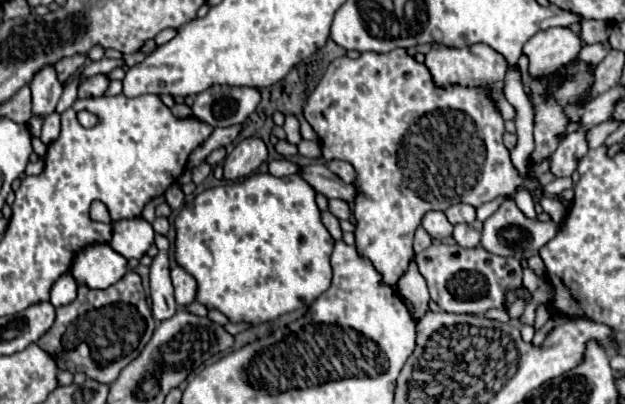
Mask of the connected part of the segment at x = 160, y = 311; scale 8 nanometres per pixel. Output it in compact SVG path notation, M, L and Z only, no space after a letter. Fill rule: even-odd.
M162 234L156 236L154 240L158 254L152 260L150 266L150 296L152 296L152 316L156 320L166 320L172 318L174 312L178 310L178 304L174 300L174 288L170 282L170 240Z

